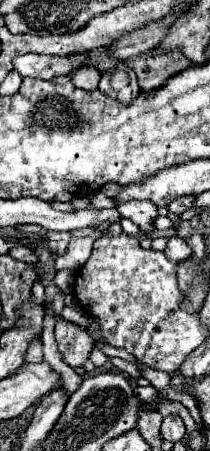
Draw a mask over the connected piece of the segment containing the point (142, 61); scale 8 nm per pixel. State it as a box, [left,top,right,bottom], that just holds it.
[125,50,191,92]

